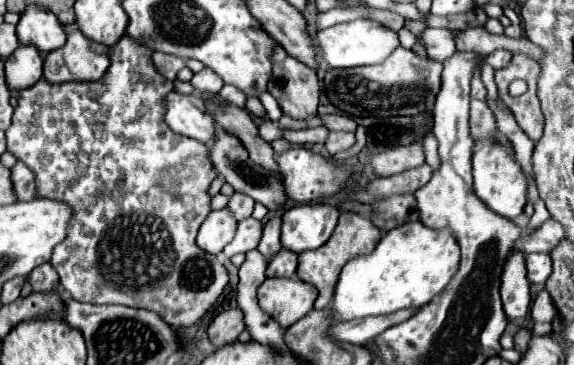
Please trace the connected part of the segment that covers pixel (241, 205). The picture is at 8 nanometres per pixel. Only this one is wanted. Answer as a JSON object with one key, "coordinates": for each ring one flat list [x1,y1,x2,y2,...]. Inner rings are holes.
{"coordinates":[[235,191,235,193,229,197,227,209,233,213,235,221,241,221,241,219,251,217,253,205,255,205,255,201,253,201,249,195,245,195,245,193,241,193,241,191]]}

